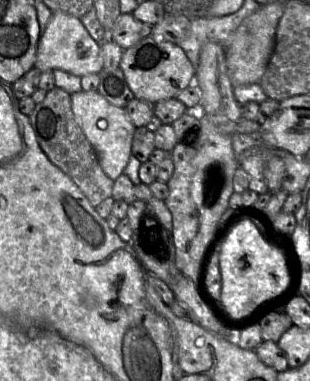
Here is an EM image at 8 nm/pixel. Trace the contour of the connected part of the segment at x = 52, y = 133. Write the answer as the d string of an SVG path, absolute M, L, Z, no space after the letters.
M55 86L47 91L45 99L36 104L28 117L42 151L73 180L93 207L111 197L114 181L102 170L95 150L74 117L71 94Z

